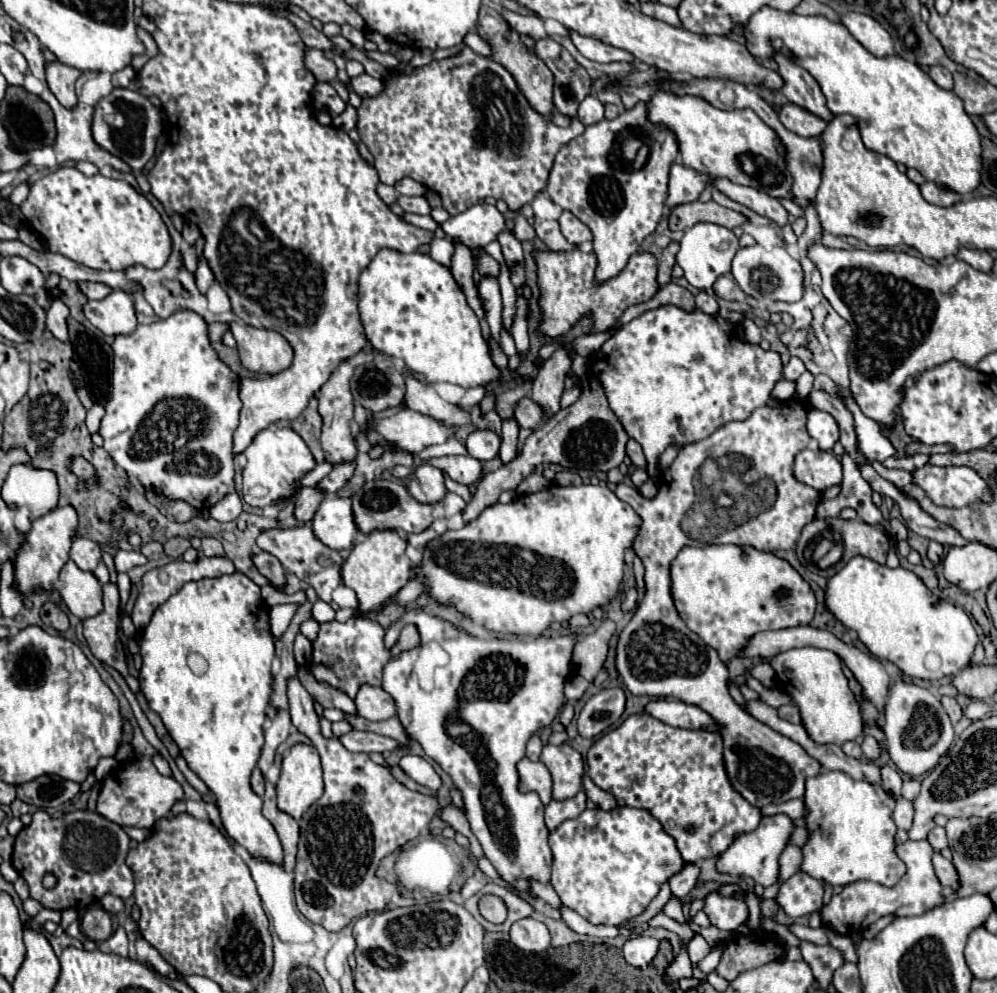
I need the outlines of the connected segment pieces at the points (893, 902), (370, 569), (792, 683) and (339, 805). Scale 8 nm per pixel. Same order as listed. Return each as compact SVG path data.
M906 841L896 847L896 853L908 867L906 875L896 883L896 887L890 889L872 881L858 881L846 885L838 895L832 895L830 903L822 909L824 923L842 935L854 935L858 931L868 929L868 925L872 925L876 919L888 913L906 917L906 915L922 915L926 911L940 907L944 903L944 893L942 893L944 887L934 873L932 845L928 841Z
M374 531L364 541L356 543L352 553L342 565L342 583L354 589L358 597L358 613L378 613L386 605L394 603L394 595L408 583L412 565L406 555L406 541L394 531Z
M802 647L778 653L776 657L770 659L770 665L776 671L776 679L780 679L782 689L800 709L800 719L810 739L818 743L842 745L862 735L860 707L854 701L854 695L842 673L842 661L838 655L826 649Z
M290 677L288 681L288 701L294 727L308 735L320 753L326 785L324 795L300 819L294 887L296 905L308 921L328 931L340 931L356 917L384 911L396 885L376 877L378 863L416 839L436 815L470 839L470 849L476 859L484 857L482 845L472 835L464 813L454 803L440 807L438 797L410 791L392 777L388 767L370 761L366 753L350 753L338 739L324 739L312 697L298 677Z

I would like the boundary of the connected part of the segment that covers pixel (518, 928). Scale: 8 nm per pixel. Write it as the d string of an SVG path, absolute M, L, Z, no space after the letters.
M528 917L528 919L520 919L512 925L510 941L522 951L540 953L550 947L550 931L544 923Z

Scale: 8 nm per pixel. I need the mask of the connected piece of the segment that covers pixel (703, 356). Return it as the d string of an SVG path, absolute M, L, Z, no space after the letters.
M674 305L658 307L622 325L602 345L600 353L592 357L590 371L602 381L608 403L622 421L626 433L642 445L650 477L658 475L658 461L668 445L696 443L728 421L746 419L754 409L770 401L774 383L782 379L778 353L762 351L758 345L738 339L730 323L726 323L726 319L718 313L704 315L698 309L694 313L686 313Z

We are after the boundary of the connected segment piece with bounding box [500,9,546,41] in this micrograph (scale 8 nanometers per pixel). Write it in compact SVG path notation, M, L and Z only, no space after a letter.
M500 9L500 13L508 21L508 25L512 29L516 29L518 33L532 37L534 41L546 37L544 23L542 23L540 17L536 17L536 15L518 15L518 13L512 13L512 11L506 11L506 9Z

